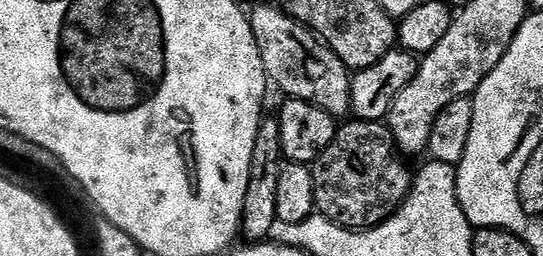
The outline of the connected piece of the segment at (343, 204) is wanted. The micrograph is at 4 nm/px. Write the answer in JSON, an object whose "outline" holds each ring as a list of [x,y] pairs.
{"outline":[[[356,119],[352,123],[341,122],[336,128],[334,141],[311,164],[314,177],[316,211],[339,227],[367,230],[383,223],[404,202],[413,180],[412,171],[404,165],[405,160],[396,149],[394,137],[380,121]]]}

